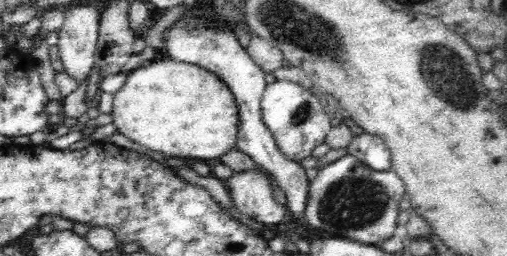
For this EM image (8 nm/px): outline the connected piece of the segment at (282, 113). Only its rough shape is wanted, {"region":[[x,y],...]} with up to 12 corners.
{"region":[[277,79],[260,109],[279,152],[312,157],[331,115],[301,83]]}

